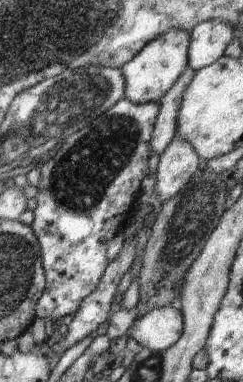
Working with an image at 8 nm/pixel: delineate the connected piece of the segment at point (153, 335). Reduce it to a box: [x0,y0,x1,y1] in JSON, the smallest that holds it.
[128,305,182,352]

